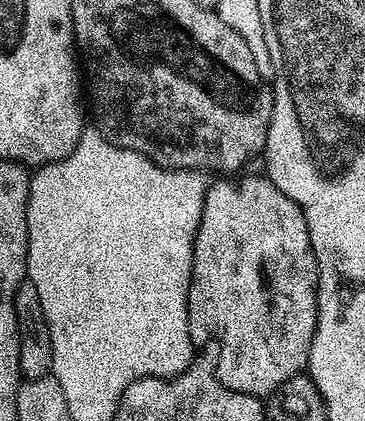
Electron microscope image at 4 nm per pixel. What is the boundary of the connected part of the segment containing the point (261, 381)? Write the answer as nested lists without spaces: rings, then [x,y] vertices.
[[[234,176],[231,182],[218,182],[209,187],[206,192],[206,207],[202,210],[202,220],[198,225],[198,235],[194,238],[194,263],[192,264],[192,276],[190,277],[190,288],[188,290],[188,328],[190,329],[190,338],[193,340],[195,347],[202,348],[209,342],[215,342],[218,345],[218,362],[216,361],[216,373],[220,384],[227,386],[229,390],[236,392],[244,392],[245,394],[256,394],[259,396],[267,396],[273,392],[281,391],[282,385],[301,375],[307,369],[310,360],[310,349],[312,348],[312,336],[316,332],[316,320],[318,319],[318,265],[316,264],[316,256],[312,248],[312,240],[308,236],[308,224],[302,215],[302,209],[298,207],[292,200],[288,200],[288,196],[284,196],[284,192],[280,192],[280,188],[276,188],[276,184],[272,184],[270,179],[265,176],[259,178],[238,178],[242,176]]]

